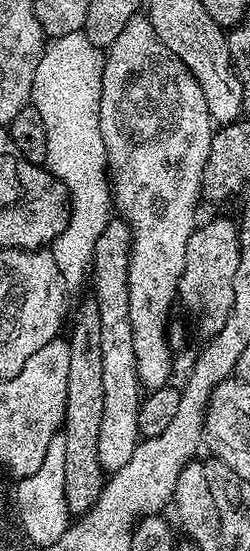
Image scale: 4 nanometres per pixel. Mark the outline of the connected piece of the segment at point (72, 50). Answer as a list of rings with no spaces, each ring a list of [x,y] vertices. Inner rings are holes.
[[[75,32],[74,34],[66,34],[57,40],[49,39],[47,43],[45,43],[42,58],[38,62],[38,70],[34,70],[34,86],[32,87],[31,103],[38,110],[38,114],[42,114],[42,126],[46,126],[46,158],[44,159],[44,164],[46,165],[48,171],[64,185],[64,189],[68,192],[68,203],[70,205],[68,209],[68,221],[62,230],[62,234],[58,234],[58,238],[52,241],[50,251],[54,258],[54,262],[57,263],[63,283],[67,285],[69,289],[71,289],[71,287],[78,287],[83,280],[85,283],[86,275],[89,273],[90,265],[92,263],[94,246],[98,242],[98,238],[102,234],[102,230],[106,230],[108,221],[114,212],[112,190],[108,179],[108,169],[105,161],[106,150],[104,149],[104,143],[102,142],[102,130],[100,129],[100,95],[102,94],[102,70],[104,69],[104,58],[105,53],[101,51],[101,49],[96,48],[94,46],[94,42],[90,42],[90,38],[86,38],[83,32]]]

